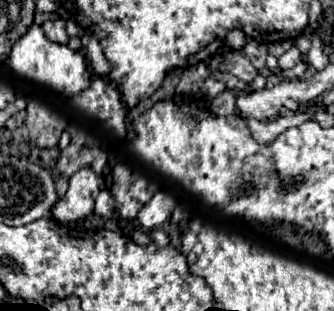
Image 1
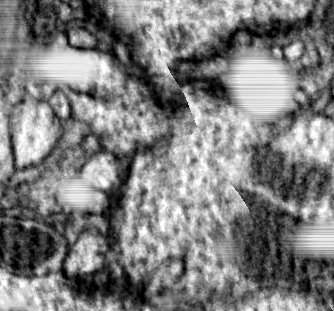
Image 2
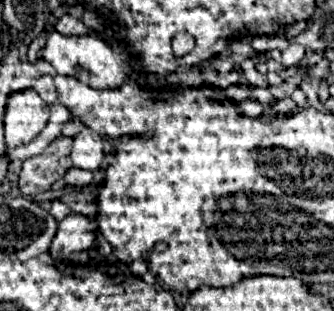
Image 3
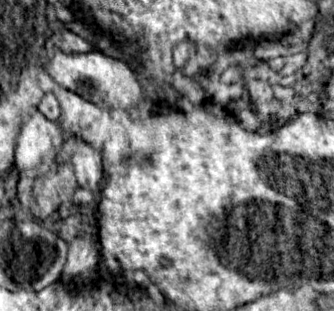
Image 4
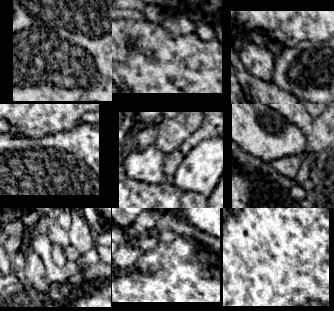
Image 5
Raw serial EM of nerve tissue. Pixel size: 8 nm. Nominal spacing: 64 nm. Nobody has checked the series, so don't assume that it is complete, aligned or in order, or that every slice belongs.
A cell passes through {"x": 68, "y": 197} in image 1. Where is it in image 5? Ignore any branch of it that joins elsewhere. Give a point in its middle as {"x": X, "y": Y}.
{"x": 257, "y": 60}

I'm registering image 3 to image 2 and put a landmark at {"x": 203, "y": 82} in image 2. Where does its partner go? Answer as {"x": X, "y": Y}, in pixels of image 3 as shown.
{"x": 205, "y": 90}

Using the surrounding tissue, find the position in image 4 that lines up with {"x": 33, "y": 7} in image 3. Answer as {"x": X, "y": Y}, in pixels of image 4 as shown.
{"x": 31, "y": 21}

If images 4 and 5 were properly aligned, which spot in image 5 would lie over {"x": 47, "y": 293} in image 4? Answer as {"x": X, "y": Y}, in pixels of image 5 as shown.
{"x": 294, "y": 36}

